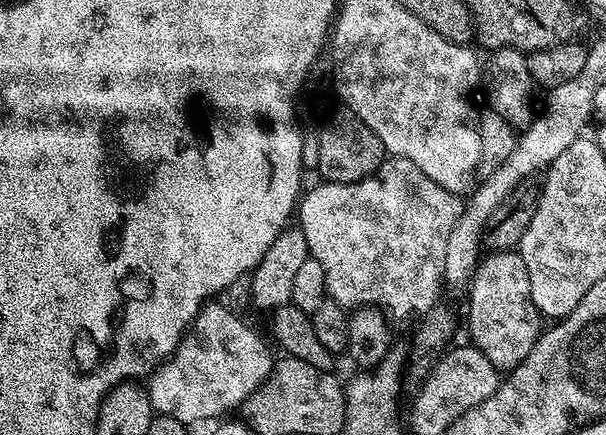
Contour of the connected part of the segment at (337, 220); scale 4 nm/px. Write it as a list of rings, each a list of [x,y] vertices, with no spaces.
[[[388,157],[385,158],[384,162],[381,163],[380,168],[376,170],[373,175],[370,177],[366,177],[362,181],[358,181],[357,183],[330,183],[327,181],[317,182],[317,187],[312,187],[303,192],[302,198],[298,204],[298,219],[300,215],[300,220],[298,220],[298,226],[302,234],[306,237],[306,245],[308,246],[309,256],[313,259],[317,259],[318,262],[322,265],[322,269],[324,270],[324,276],[326,277],[326,292],[332,293],[335,291],[335,287],[340,287],[336,291],[334,301],[339,305],[339,307],[343,307],[345,309],[364,309],[371,305],[373,308],[379,309],[384,312],[385,316],[389,320],[395,321],[395,319],[412,319],[415,315],[420,315],[419,317],[424,317],[431,312],[432,308],[437,306],[441,302],[440,299],[440,291],[442,295],[442,288],[444,287],[444,270],[446,269],[446,245],[450,242],[450,233],[454,230],[454,225],[458,221],[458,217],[460,216],[462,210],[462,203],[457,196],[452,195],[450,192],[447,192],[446,189],[440,188],[438,184],[432,183],[428,177],[418,169],[417,165],[414,165],[413,161],[406,159],[399,159]]]

